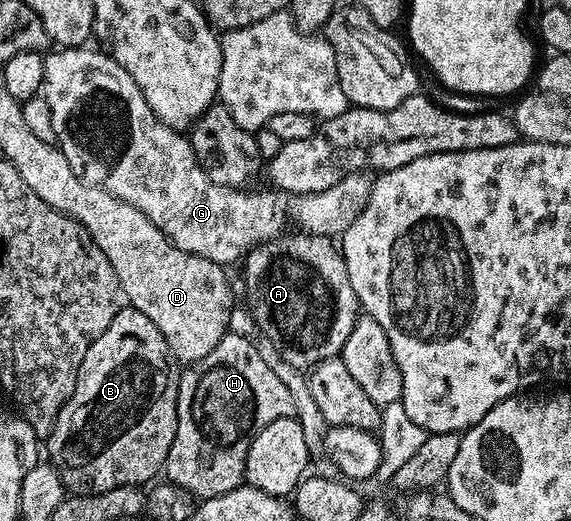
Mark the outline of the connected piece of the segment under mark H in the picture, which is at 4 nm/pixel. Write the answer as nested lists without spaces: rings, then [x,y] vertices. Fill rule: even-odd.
[[[224,336],[206,358],[185,368],[178,386],[178,430],[162,472],[177,489],[200,496],[196,498],[226,494],[245,483],[246,454],[253,436],[274,418],[293,415],[294,400],[266,366],[257,345],[244,336]]]

